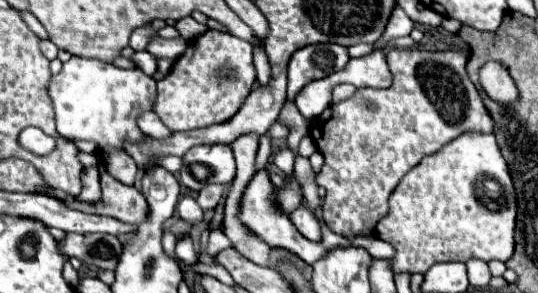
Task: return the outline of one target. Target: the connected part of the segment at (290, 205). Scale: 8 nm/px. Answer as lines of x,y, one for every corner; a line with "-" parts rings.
280,189
280,193
278,193
280,207
284,207
286,213
290,213
294,207
300,205
300,195
302,195
300,191
284,191
284,189

